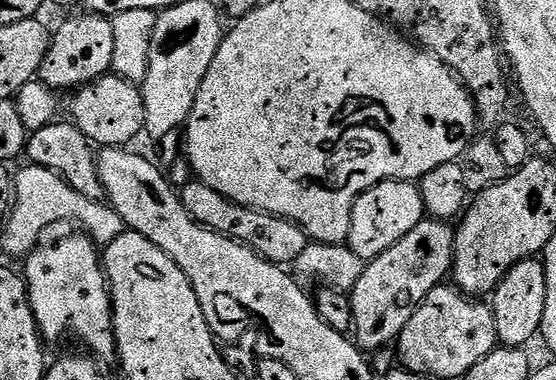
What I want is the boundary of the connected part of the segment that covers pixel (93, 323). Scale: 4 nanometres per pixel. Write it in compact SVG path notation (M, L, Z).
M74 231L69 237L60 237L56 245L40 243L23 262L22 276L28 286L28 302L40 329L40 336L51 343L64 337L73 329L76 337L84 345L93 349L97 358L112 357L116 352L116 337L112 333L112 294L108 292L108 278L104 275L102 253L97 243L83 231Z

